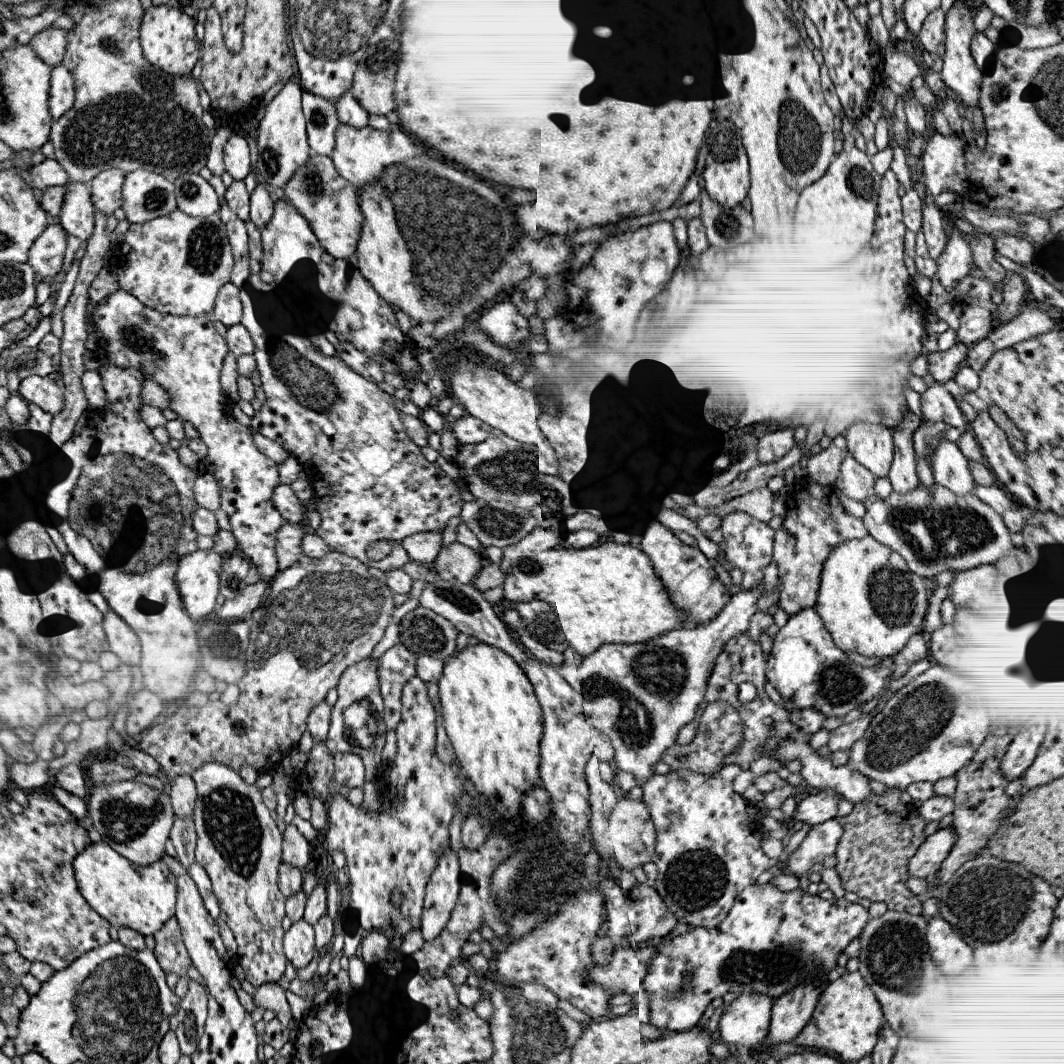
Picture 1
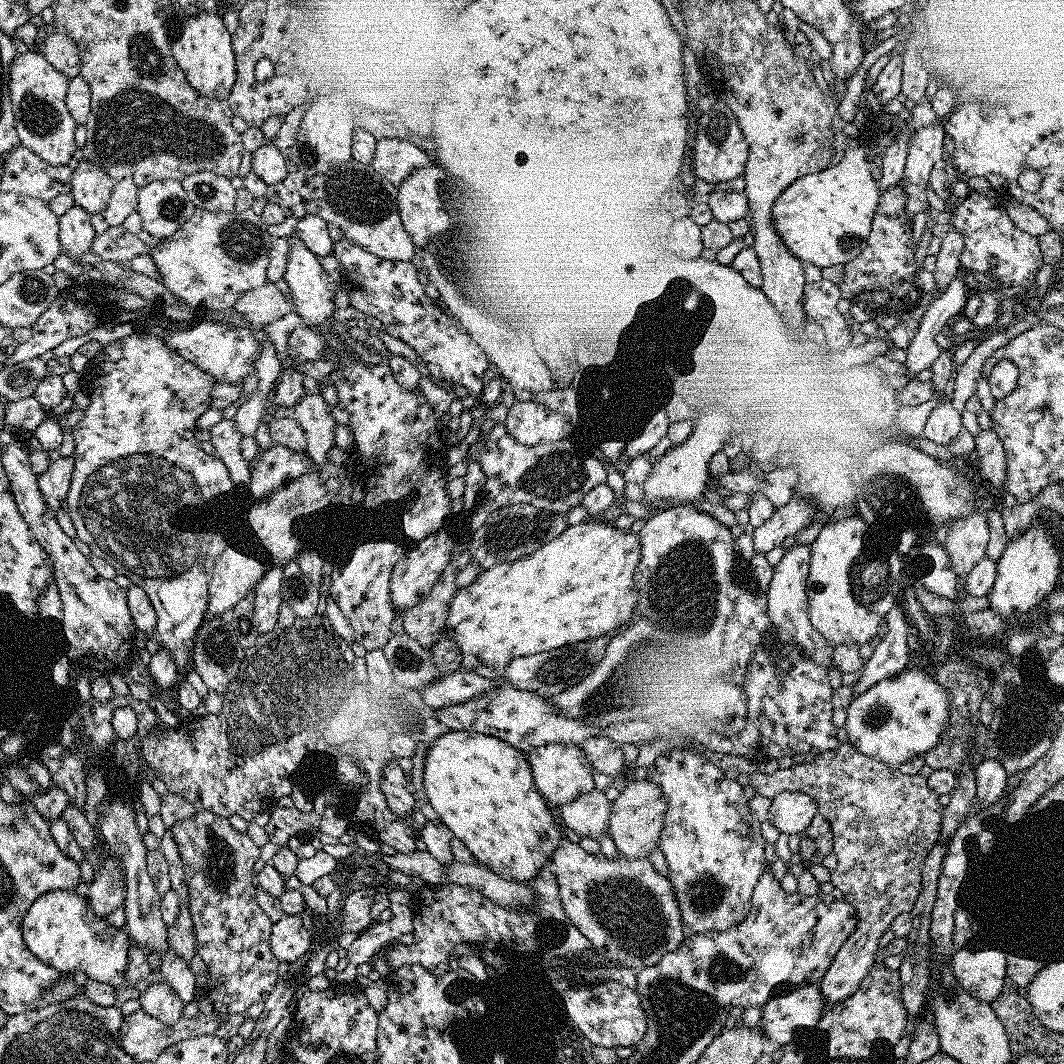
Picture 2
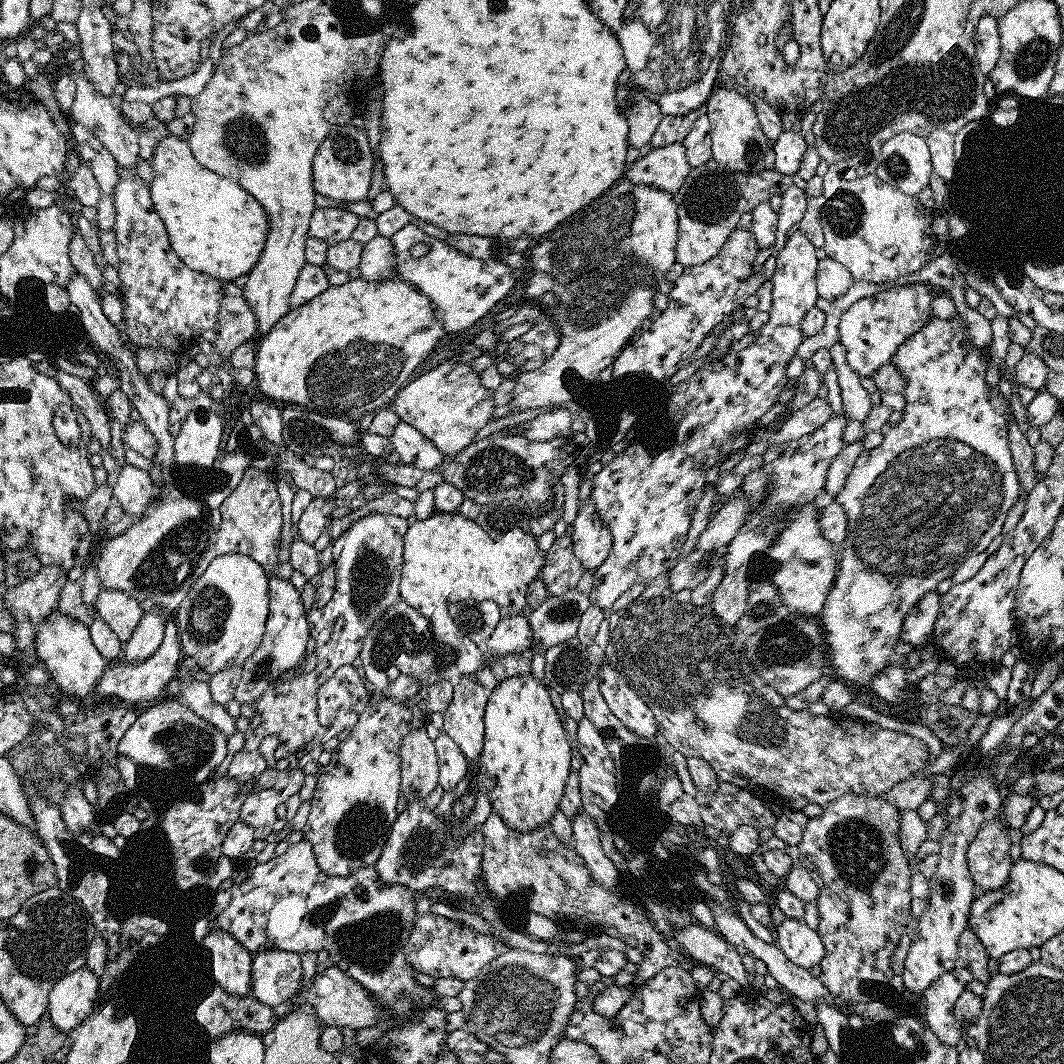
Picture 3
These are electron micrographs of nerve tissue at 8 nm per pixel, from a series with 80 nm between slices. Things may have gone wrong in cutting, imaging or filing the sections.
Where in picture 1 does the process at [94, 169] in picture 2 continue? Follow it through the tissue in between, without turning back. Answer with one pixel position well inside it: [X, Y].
[77, 216]

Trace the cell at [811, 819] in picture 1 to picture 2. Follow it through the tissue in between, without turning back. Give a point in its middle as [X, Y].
[795, 813]

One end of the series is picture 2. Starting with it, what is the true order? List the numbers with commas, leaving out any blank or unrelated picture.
2, 3, 1

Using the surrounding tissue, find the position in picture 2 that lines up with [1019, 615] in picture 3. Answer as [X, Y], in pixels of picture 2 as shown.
[55, 609]

